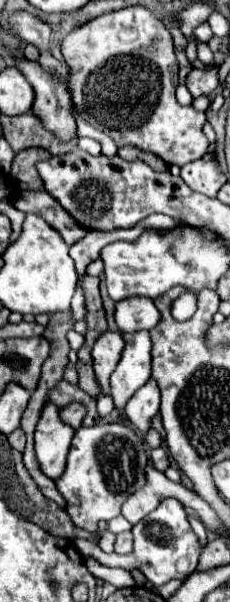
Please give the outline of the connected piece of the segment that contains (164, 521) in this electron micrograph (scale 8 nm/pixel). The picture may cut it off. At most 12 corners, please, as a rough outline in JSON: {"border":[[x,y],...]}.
{"border":[[162,500],[133,526],[132,554],[82,538],[82,556],[140,570],[154,586],[196,570],[202,546],[184,506]]}

